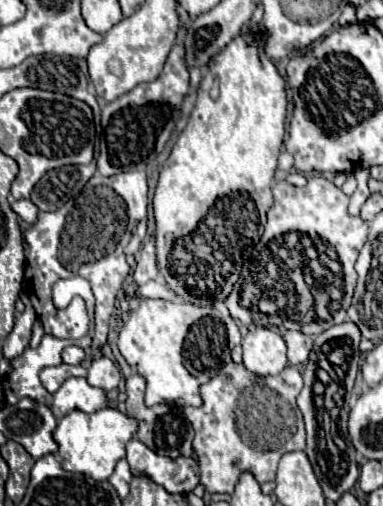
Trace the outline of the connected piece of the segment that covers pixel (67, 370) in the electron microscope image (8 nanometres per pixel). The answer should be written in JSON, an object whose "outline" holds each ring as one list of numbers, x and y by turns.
{"outline":[[62,363,62,365,56,365,56,367,46,367,40,373,40,381,50,393,56,393,58,387,70,377,86,377,86,369,82,365]]}

